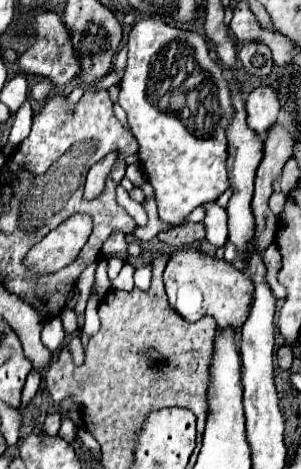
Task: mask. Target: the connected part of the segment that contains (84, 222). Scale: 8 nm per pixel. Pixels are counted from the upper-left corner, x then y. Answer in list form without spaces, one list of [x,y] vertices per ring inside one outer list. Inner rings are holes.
[[[73,214],[65,220],[65,224],[59,224],[39,244],[35,244],[33,252],[25,258],[25,266],[29,266],[37,276],[59,272],[75,260],[91,230],[93,220],[89,214]]]

